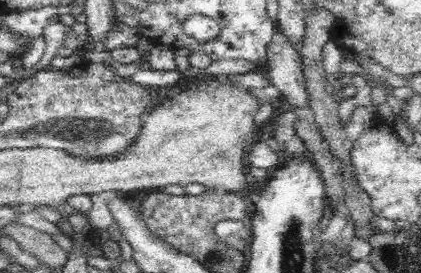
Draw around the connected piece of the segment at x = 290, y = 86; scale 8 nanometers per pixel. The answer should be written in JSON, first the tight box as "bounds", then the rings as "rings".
{"bounds":[267,28,307,107],"rings":[[[275,28],[267,45],[267,58],[272,85],[279,89],[293,107],[307,105],[307,91],[303,80],[302,56],[289,35]]]}

